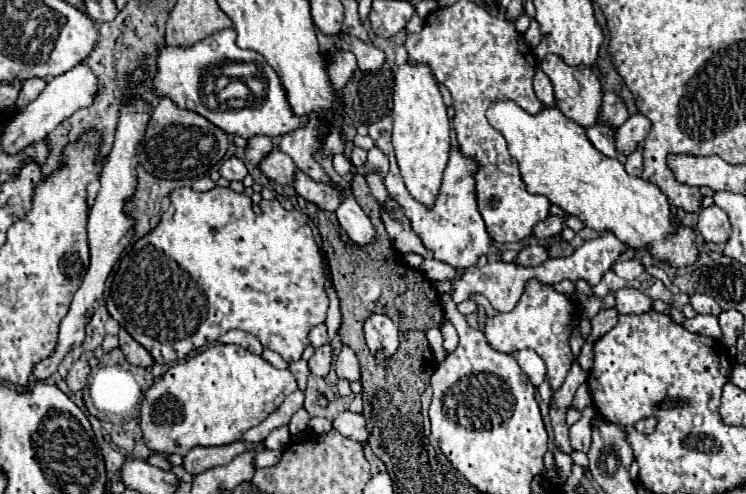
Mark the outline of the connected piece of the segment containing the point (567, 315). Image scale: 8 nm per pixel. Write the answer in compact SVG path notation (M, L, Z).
M532 279L526 282L524 292L512 312L504 312L504 314L498 312L486 318L484 336L486 336L486 342L498 352L512 354L524 348L534 350L546 362L546 378L550 382L552 392L556 392L562 386L572 366L572 350L568 342L572 334L574 314L578 316L578 306L574 306L574 302L568 296L556 292L552 284L542 284Z

